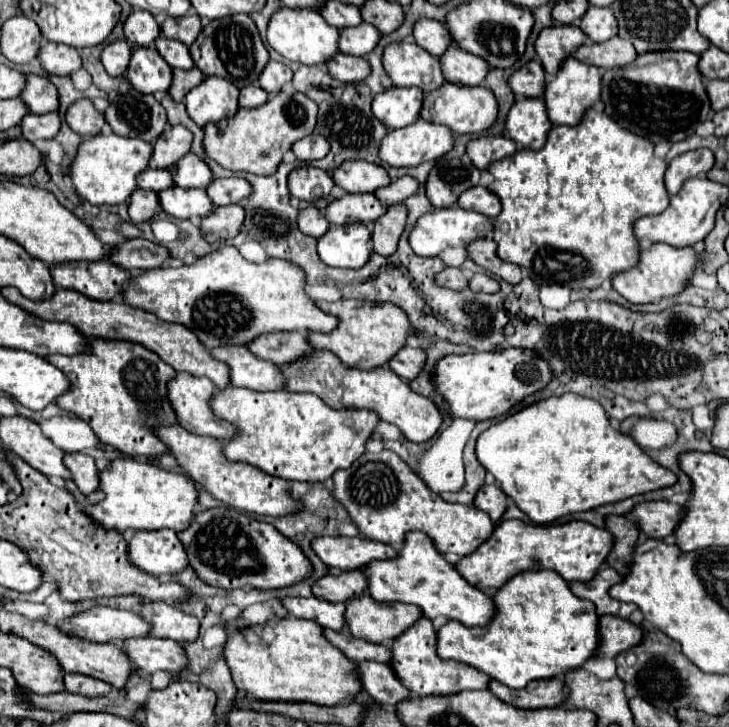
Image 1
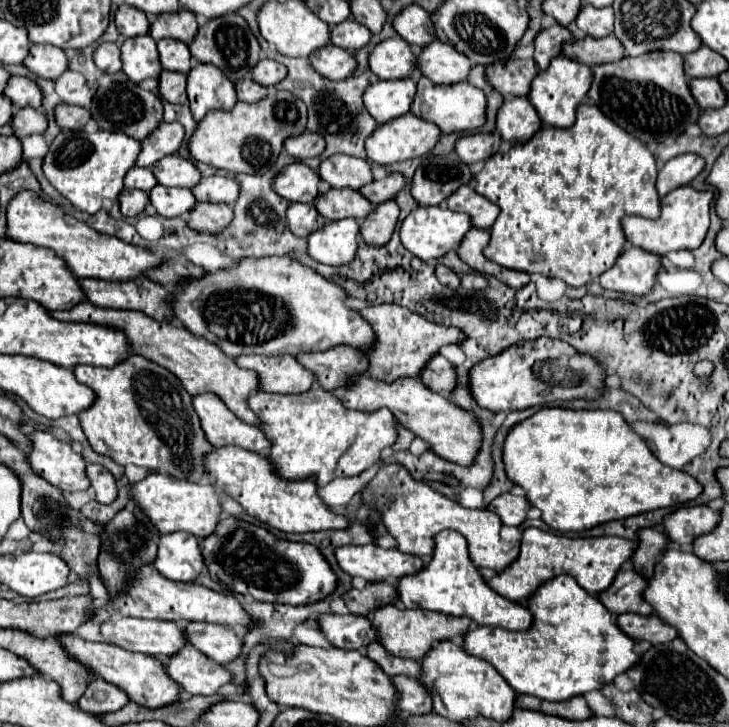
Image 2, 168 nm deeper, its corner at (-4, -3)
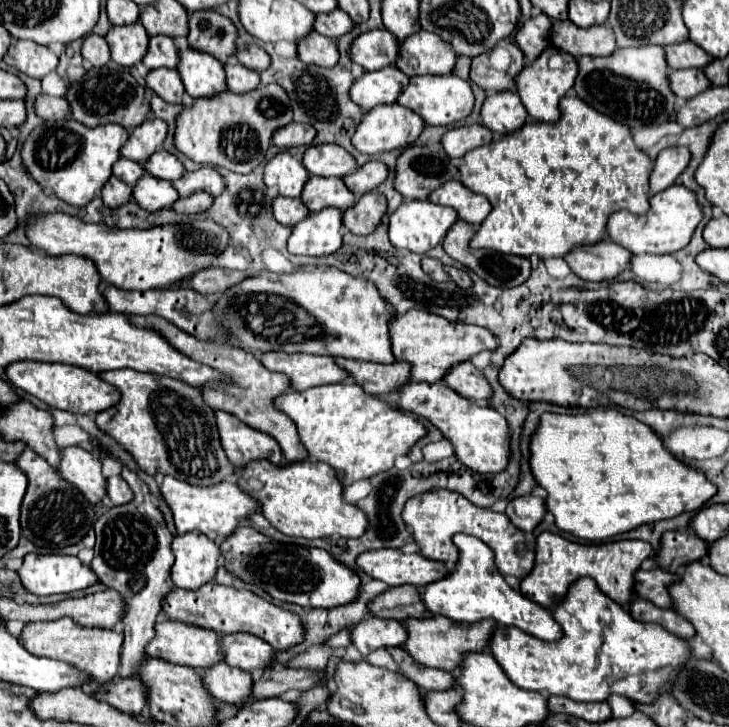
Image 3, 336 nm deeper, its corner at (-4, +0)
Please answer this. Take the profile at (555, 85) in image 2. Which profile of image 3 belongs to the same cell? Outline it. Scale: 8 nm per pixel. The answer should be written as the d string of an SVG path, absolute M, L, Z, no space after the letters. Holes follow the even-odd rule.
M549 45L539 59L535 59L531 65L527 65L519 75L517 75L517 93L525 105L525 109L529 111L529 115L535 121L545 121L545 123L555 123L557 115L561 115L559 111L559 101L561 97L565 97L565 93L575 85L579 73L579 65L577 59L565 51L559 51L557 47Z

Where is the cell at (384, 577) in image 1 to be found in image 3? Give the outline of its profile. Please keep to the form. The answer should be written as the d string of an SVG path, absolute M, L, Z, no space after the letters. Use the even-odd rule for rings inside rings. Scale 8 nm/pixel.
M457 533L453 535L453 543L459 549L459 561L447 573L447 577L425 585L421 591L421 601L425 603L429 613L443 615L459 623L495 619L499 625L519 627L521 631L543 641L557 641L563 635L561 627L553 621L551 613L545 607L529 601L519 591L511 589L505 583L503 575L497 571L493 563L493 551L489 551L489 547L481 543L481 539L473 535Z

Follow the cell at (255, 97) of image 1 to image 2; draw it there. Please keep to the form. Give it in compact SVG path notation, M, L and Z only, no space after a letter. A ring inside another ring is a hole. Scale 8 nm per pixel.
M241 78L241 82L235 84L235 90L241 102L257 102L267 96L267 88L259 86L253 78Z

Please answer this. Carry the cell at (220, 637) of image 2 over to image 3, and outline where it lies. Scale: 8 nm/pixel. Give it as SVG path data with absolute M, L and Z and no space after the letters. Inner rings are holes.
M251 633L223 635L221 651L223 651L223 661L227 665L239 667L243 671L263 669L273 655L273 647Z

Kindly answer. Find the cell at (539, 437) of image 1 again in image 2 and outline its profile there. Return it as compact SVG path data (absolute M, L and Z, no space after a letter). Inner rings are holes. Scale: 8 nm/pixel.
M543 408L531 418L519 422L505 440L507 476L527 492L531 506L543 512L543 520L557 532L583 532L611 520L645 514L657 508L669 508L695 500L703 486L687 472L659 462L647 442L631 430L625 418L613 410L565 410Z

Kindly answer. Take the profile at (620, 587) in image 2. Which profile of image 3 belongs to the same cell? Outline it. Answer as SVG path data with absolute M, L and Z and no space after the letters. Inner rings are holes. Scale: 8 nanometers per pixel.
M639 569L635 573L635 585L633 591L637 597L651 601L657 607L671 607L671 597L667 593L667 585L673 583L677 579L677 575L661 571L661 569L651 569L651 571L643 571Z

